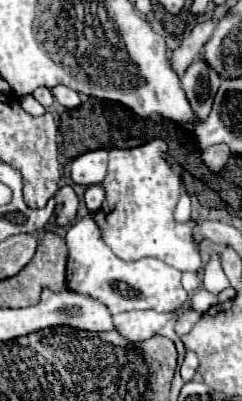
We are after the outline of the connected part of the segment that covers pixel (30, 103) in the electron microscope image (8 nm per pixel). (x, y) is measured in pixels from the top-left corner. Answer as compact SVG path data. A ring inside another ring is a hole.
M22 96L20 98L20 104L22 104L22 108L28 112L28 114L32 114L32 116L42 116L46 110L44 110L44 106L34 98L34 96Z

